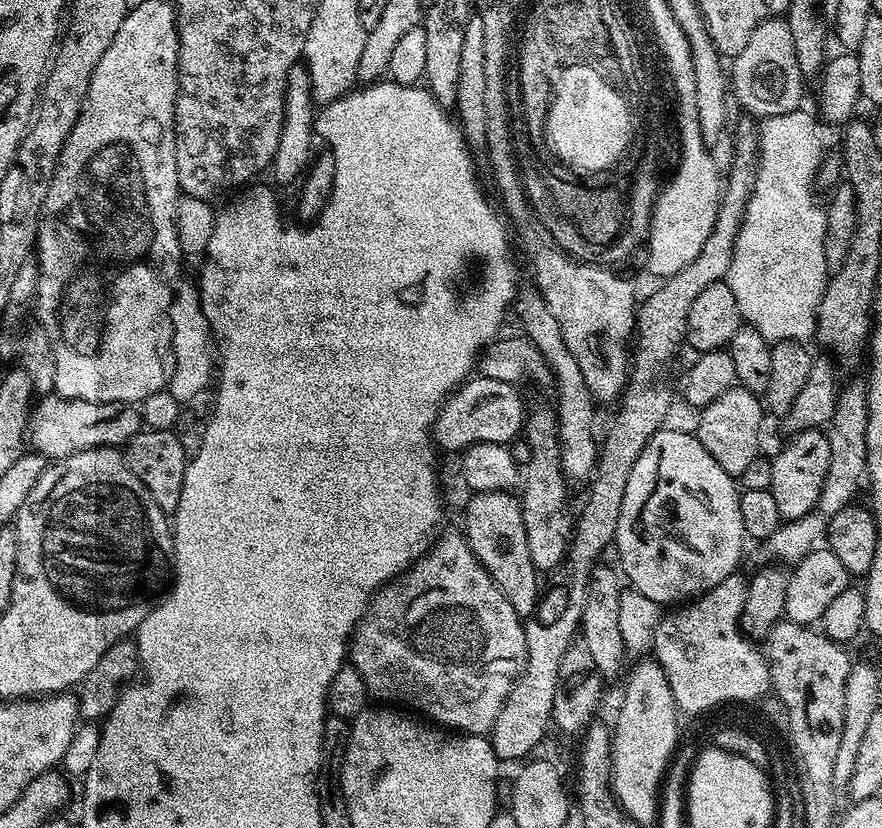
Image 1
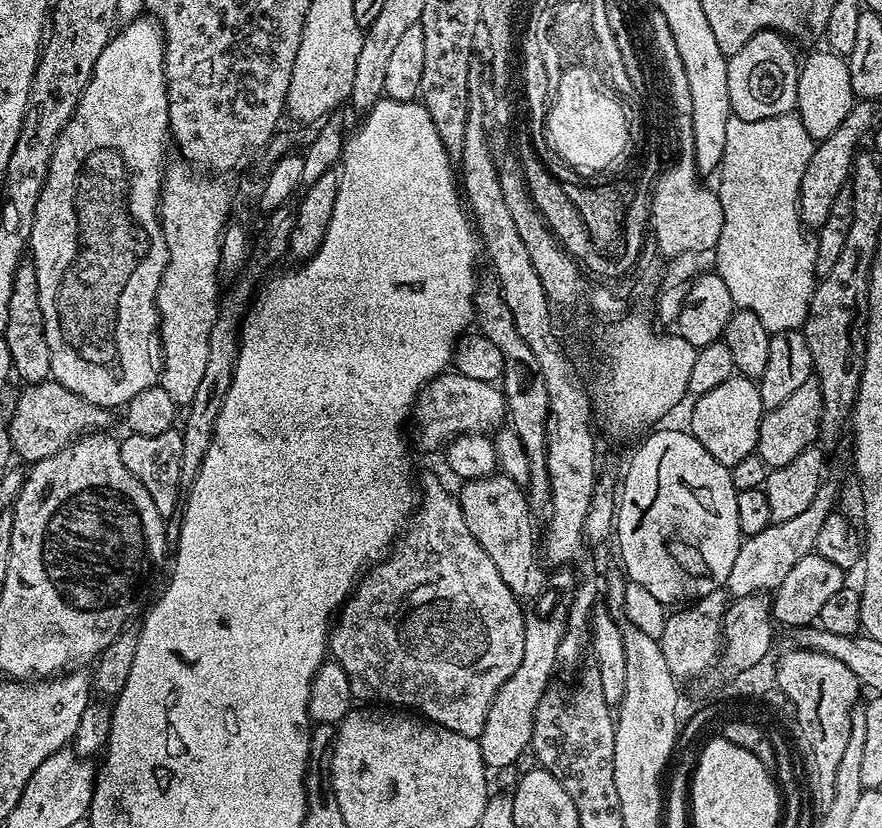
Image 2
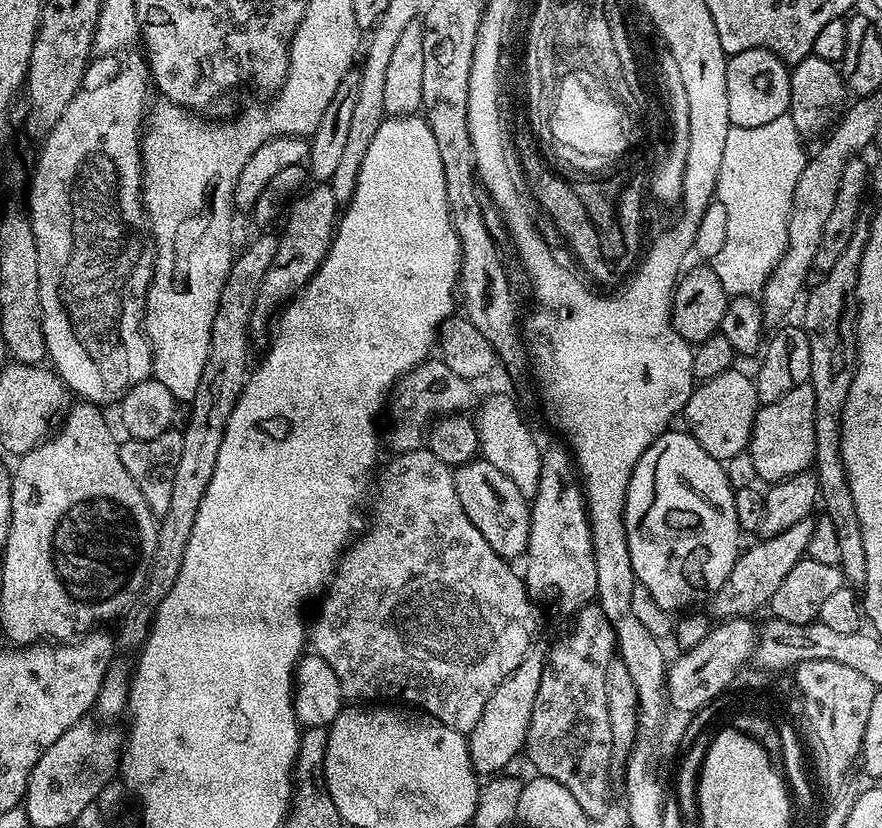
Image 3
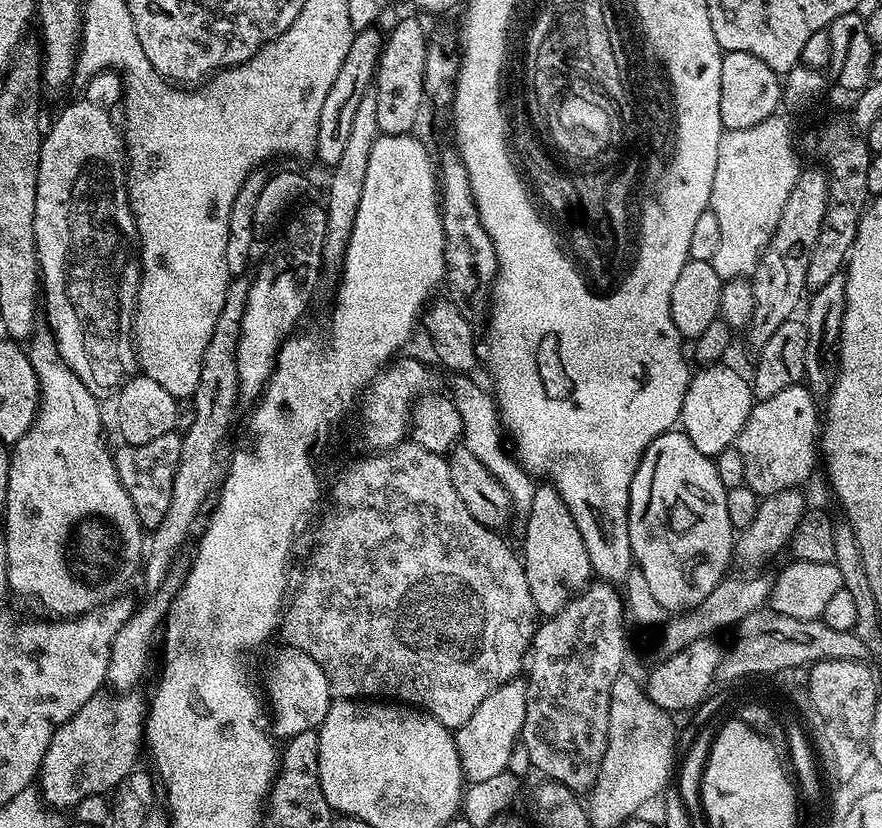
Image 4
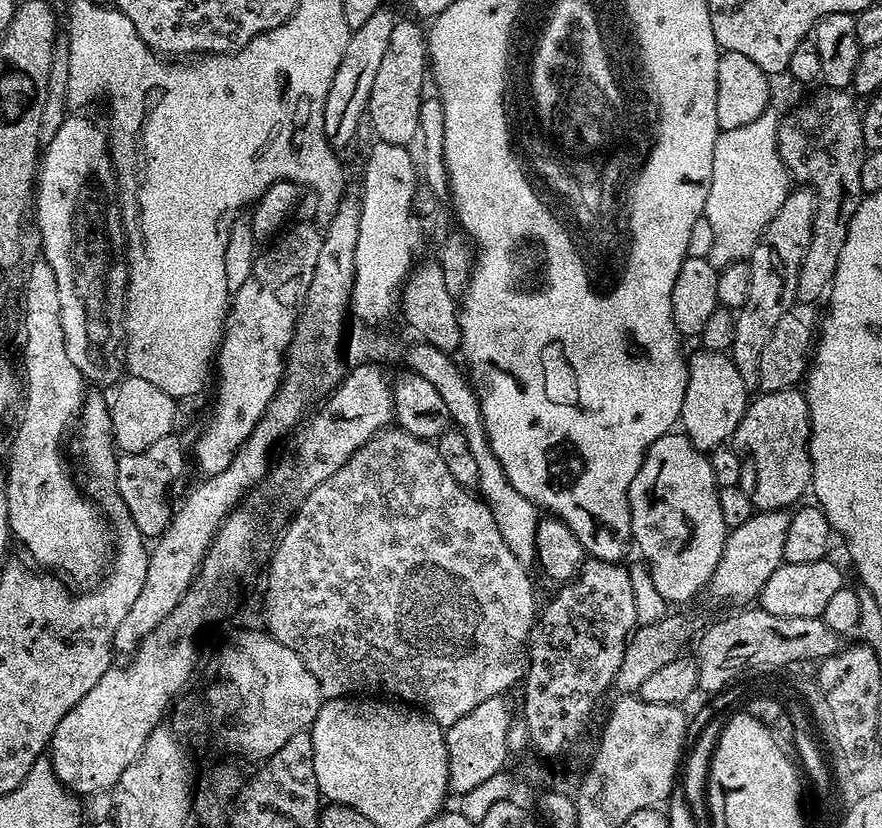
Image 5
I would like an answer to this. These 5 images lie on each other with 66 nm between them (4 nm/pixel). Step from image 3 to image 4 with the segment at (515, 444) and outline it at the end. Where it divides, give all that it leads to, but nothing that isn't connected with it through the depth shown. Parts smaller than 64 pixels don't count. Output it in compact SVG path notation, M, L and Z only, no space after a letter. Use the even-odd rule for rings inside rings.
M456 374L451 377L450 395L452 401L458 406L458 414L462 414L463 447L468 448L470 454L474 454L474 458L478 458L478 462L482 462L482 466L486 466L486 470L494 474L494 478L498 478L498 482L502 484L502 490L506 490L506 494L512 499L513 509L517 513L526 514L530 510L530 504L534 502L537 481L506 447L506 433L500 422L500 409L496 406L495 395L487 387L479 388L471 380L472 378L468 374Z

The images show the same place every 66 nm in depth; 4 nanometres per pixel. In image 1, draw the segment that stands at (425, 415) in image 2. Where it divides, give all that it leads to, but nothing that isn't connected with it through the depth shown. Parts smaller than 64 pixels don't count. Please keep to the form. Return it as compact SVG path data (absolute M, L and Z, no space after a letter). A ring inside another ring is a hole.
M479 374L465 380L459 388L448 394L436 415L430 433L435 447L460 454L465 448L482 442L511 445L512 439L515 436L517 439L523 433L526 419L526 407L524 408L516 392L519 391L511 384Z

